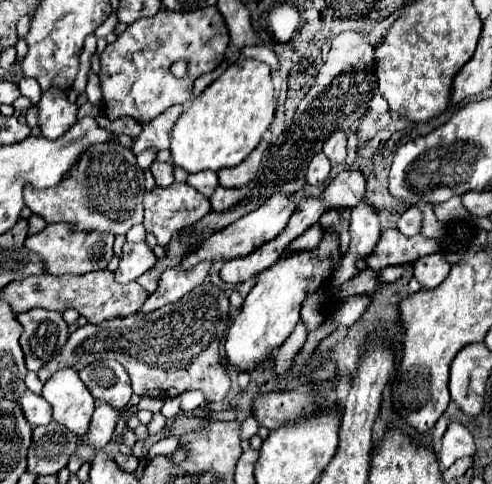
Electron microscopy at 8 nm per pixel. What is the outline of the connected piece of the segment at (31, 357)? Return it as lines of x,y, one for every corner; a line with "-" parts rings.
50,310
22,312
18,314
18,322
24,328
20,346
26,358
26,368
38,372
46,362
58,356
68,338
68,324
62,320
60,312

